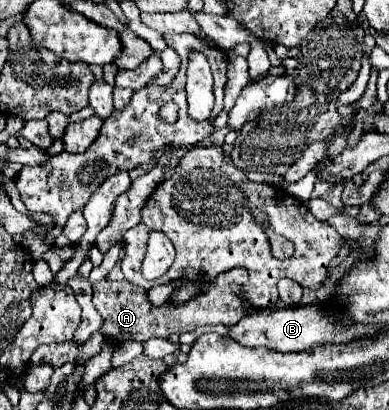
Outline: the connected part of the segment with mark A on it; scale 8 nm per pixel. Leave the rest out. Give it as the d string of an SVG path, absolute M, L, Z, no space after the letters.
M235 267L235 269L219 275L217 281L209 287L207 293L201 293L199 297L187 301L185 305L167 303L167 305L161 305L161 307L151 305L149 299L147 299L147 293L133 289L133 285L127 283L127 281L111 283L109 279L101 279L97 285L93 285L93 305L97 305L97 311L105 319L103 327L97 333L93 333L83 347L77 347L71 341L61 343L61 345L41 345L33 353L31 363L33 365L61 367L63 363L73 361L73 359L93 357L95 353L99 353L105 337L115 341L115 343L123 343L123 341L129 341L129 339L143 343L143 341L153 339L153 337L169 337L173 333L179 335L179 333L185 333L185 331L195 331L197 327L207 325L207 323L211 323L211 325L235 325L237 321L243 319L245 309L243 309L241 299L231 291L231 283L245 281L245 279L247 279L247 269Z

